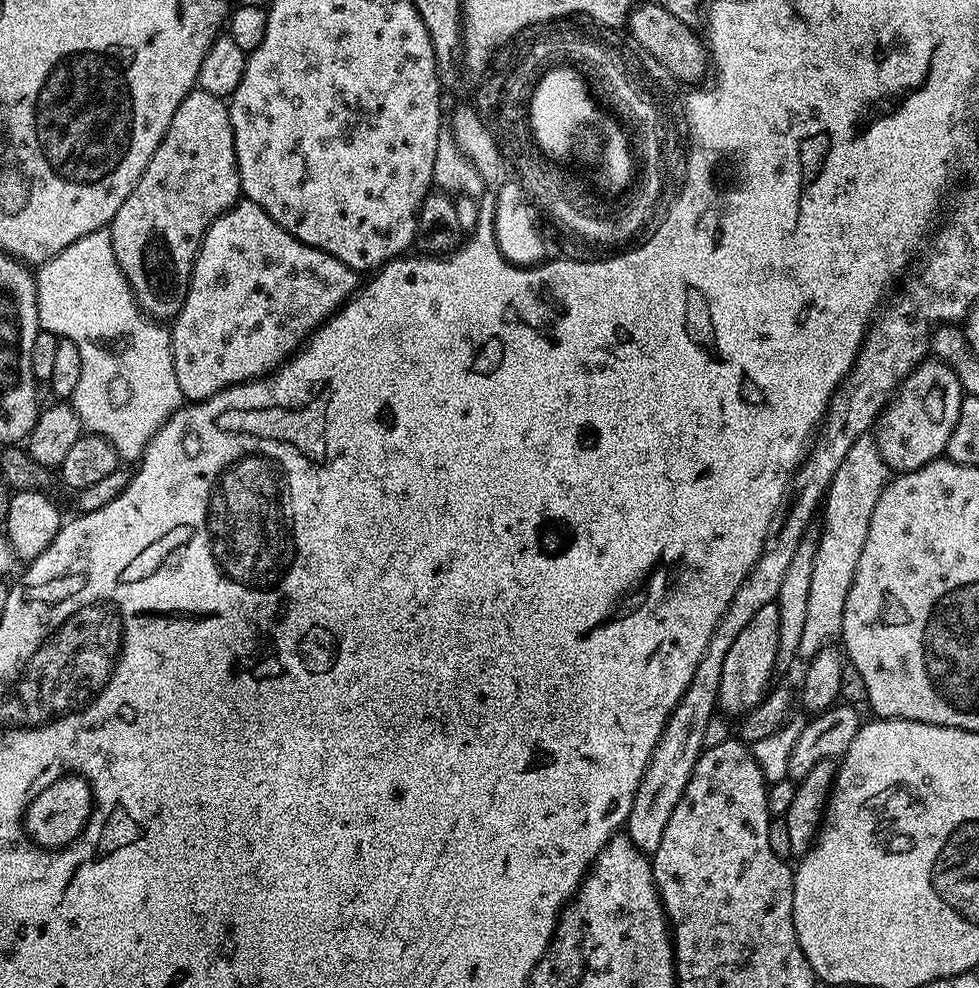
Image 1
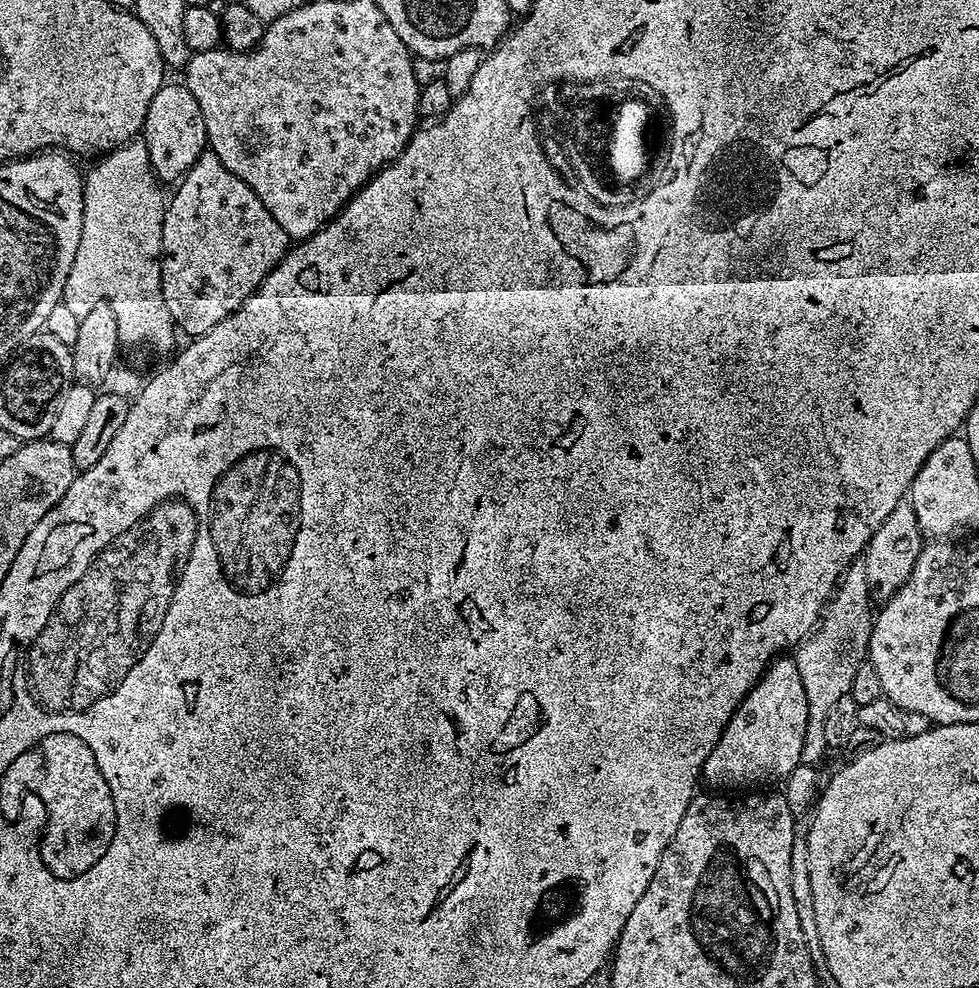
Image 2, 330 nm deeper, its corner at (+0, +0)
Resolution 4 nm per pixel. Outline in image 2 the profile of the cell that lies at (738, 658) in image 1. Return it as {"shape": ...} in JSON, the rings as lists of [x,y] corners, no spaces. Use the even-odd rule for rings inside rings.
{"shape":[[[781,655],[768,665],[759,682],[748,691],[746,698],[742,698],[730,722],[726,722],[718,746],[710,750],[710,758],[704,763],[703,783],[708,783],[712,790],[756,790],[761,786],[779,785],[794,766],[801,764],[807,721],[806,686],[802,686],[802,674],[798,674],[798,666],[791,655]]]}

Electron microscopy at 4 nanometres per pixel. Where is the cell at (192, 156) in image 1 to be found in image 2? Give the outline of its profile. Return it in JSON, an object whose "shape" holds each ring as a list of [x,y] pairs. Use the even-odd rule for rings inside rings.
{"shape":[[[165,82],[158,94],[154,94],[154,102],[150,102],[150,110],[146,110],[142,138],[148,147],[157,180],[179,181],[188,173],[190,166],[194,166],[196,159],[208,148],[208,135],[206,118],[202,118],[202,106],[198,106],[198,98],[190,94],[187,84]]]}

